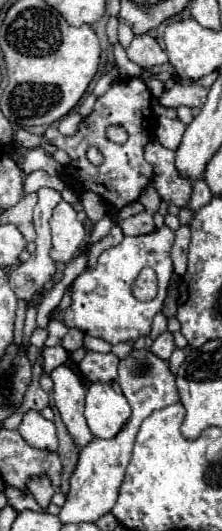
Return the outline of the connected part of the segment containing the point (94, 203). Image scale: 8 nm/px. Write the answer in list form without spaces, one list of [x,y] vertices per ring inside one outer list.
[[[85,192],[81,197],[81,202],[89,220],[92,223],[98,222],[105,216],[105,204],[100,196],[93,192]]]

